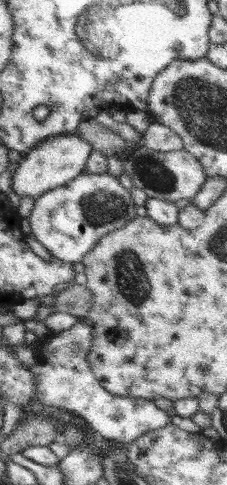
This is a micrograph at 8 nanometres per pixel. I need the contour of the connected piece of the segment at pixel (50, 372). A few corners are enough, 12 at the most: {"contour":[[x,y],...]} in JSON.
{"contour":[[91,317],[55,335],[31,371],[35,403],[69,409],[125,445],[173,419],[115,395],[89,359]]}

